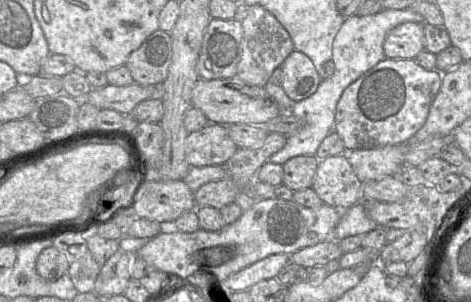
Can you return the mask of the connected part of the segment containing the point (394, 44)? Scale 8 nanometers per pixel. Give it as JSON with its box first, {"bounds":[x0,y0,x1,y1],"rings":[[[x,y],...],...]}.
{"bounds":[383,21,425,59],"rings":[[[410,21],[398,25],[388,33],[383,49],[386,58],[414,59],[425,50],[423,24]]]}

